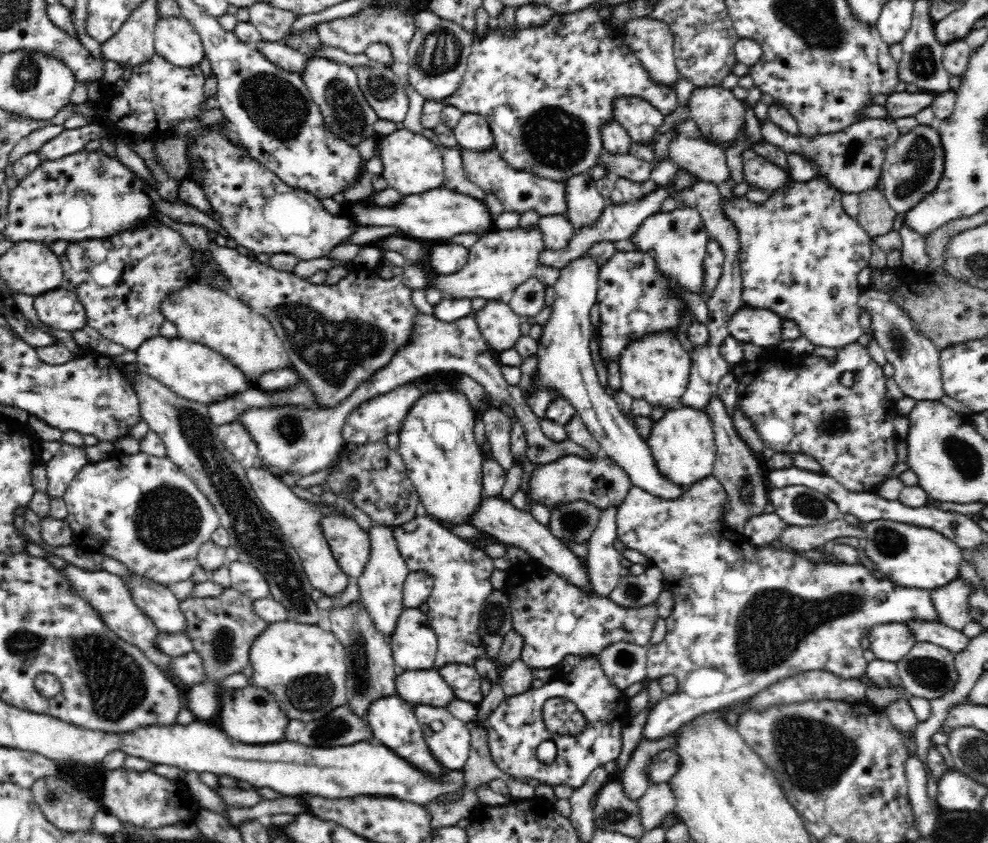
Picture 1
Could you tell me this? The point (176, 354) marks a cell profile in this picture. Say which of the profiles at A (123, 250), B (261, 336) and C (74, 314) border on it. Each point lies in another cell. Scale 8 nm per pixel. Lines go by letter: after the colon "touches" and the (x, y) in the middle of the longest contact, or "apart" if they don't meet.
A: touches (145, 339)
B: touches (220, 354)
C: apart

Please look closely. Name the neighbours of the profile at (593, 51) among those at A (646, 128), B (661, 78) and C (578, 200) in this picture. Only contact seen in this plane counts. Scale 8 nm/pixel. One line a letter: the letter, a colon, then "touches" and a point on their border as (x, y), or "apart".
A: touches (637, 97)
B: touches (643, 65)
C: touches (575, 175)

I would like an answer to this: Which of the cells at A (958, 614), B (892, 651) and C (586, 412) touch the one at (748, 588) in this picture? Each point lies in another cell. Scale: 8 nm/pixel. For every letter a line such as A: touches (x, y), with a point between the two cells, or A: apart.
A: touches (935, 607)
B: touches (885, 623)
C: touches (659, 497)

